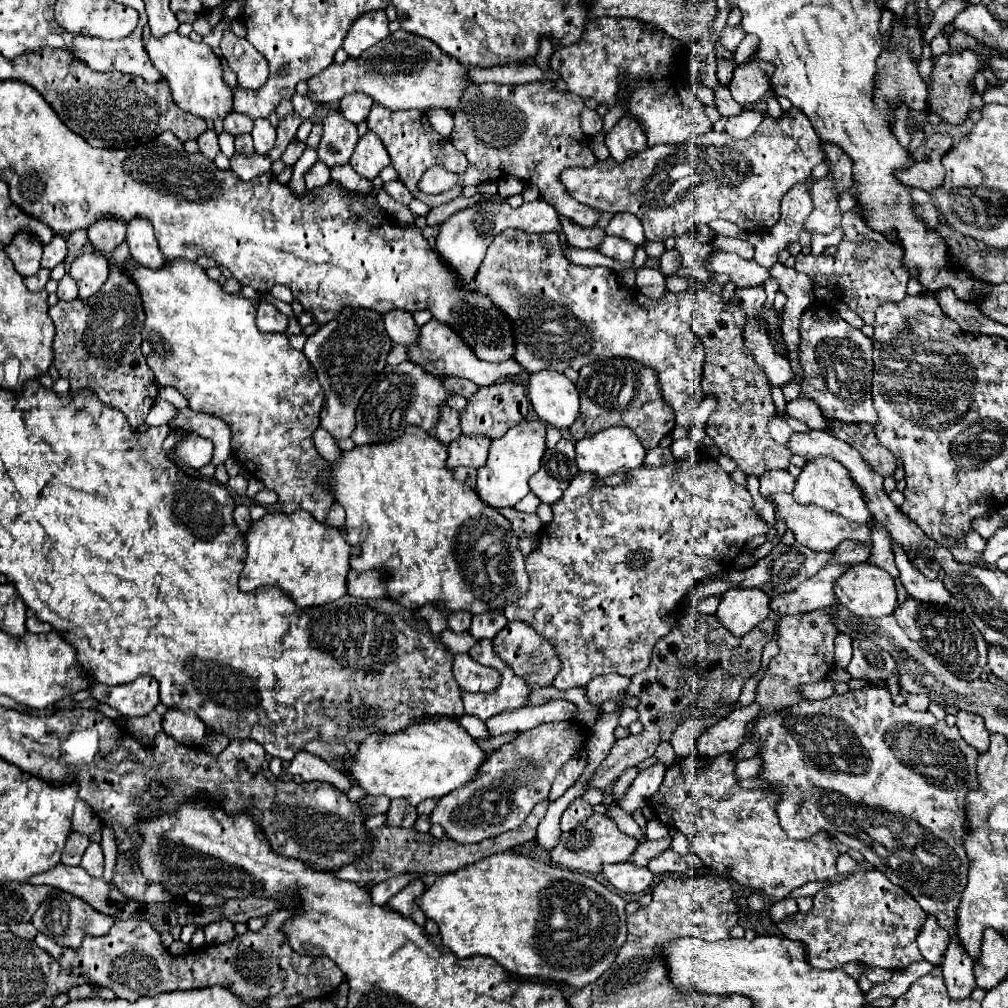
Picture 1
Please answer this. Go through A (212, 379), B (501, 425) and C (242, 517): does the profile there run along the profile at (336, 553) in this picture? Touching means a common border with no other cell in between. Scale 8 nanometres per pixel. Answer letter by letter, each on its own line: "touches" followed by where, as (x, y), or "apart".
A: touches (304, 511)
B: apart
C: touches (248, 528)

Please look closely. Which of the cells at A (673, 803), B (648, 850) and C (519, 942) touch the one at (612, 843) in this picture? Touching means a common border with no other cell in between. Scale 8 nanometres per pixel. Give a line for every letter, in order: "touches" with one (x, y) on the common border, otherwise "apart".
A: apart
B: touches (632, 852)
C: touches (570, 869)

